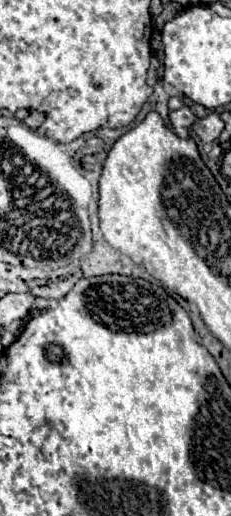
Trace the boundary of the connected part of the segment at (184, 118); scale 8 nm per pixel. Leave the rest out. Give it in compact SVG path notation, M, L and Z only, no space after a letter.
M183 106L175 112L169 112L169 118L171 118L173 128L187 128L187 130L197 122L197 118L193 116L193 112L187 106Z

